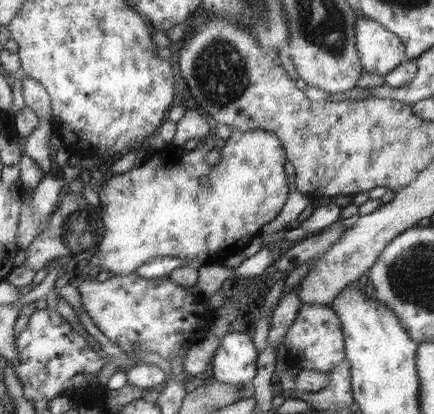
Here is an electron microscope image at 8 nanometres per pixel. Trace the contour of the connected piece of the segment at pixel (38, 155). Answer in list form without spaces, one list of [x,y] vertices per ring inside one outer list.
[[[40,119],[39,125],[25,137],[25,154],[31,156],[41,167],[43,176],[49,175],[53,169],[51,169],[51,151],[53,148],[50,145],[49,139],[55,132],[55,126],[53,121],[49,119]]]

